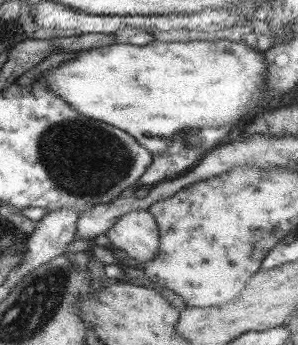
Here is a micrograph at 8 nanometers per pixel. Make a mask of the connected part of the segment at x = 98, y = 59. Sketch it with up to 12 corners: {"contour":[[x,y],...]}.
{"contour":[[229,40],[79,51],[35,83],[154,158],[261,104]]}

